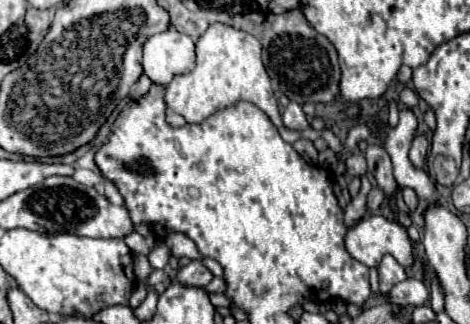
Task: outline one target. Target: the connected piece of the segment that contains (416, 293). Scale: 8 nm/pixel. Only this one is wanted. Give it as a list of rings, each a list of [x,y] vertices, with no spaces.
[[[406,278],[404,282],[398,282],[390,292],[390,300],[406,308],[424,306],[428,298],[430,298],[428,286],[422,280],[414,280],[414,278]]]

